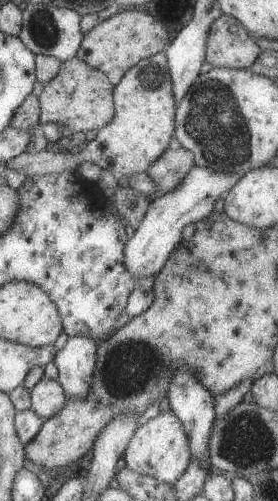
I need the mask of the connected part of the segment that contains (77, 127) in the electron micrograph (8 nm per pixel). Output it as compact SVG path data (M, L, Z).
M77 56L64 60L58 75L43 85L43 91L39 96L41 105L40 124L56 123L60 128L66 126L74 131L99 130L106 127L114 119L115 109L112 95L114 85L106 73L100 69L94 69L80 61Z

